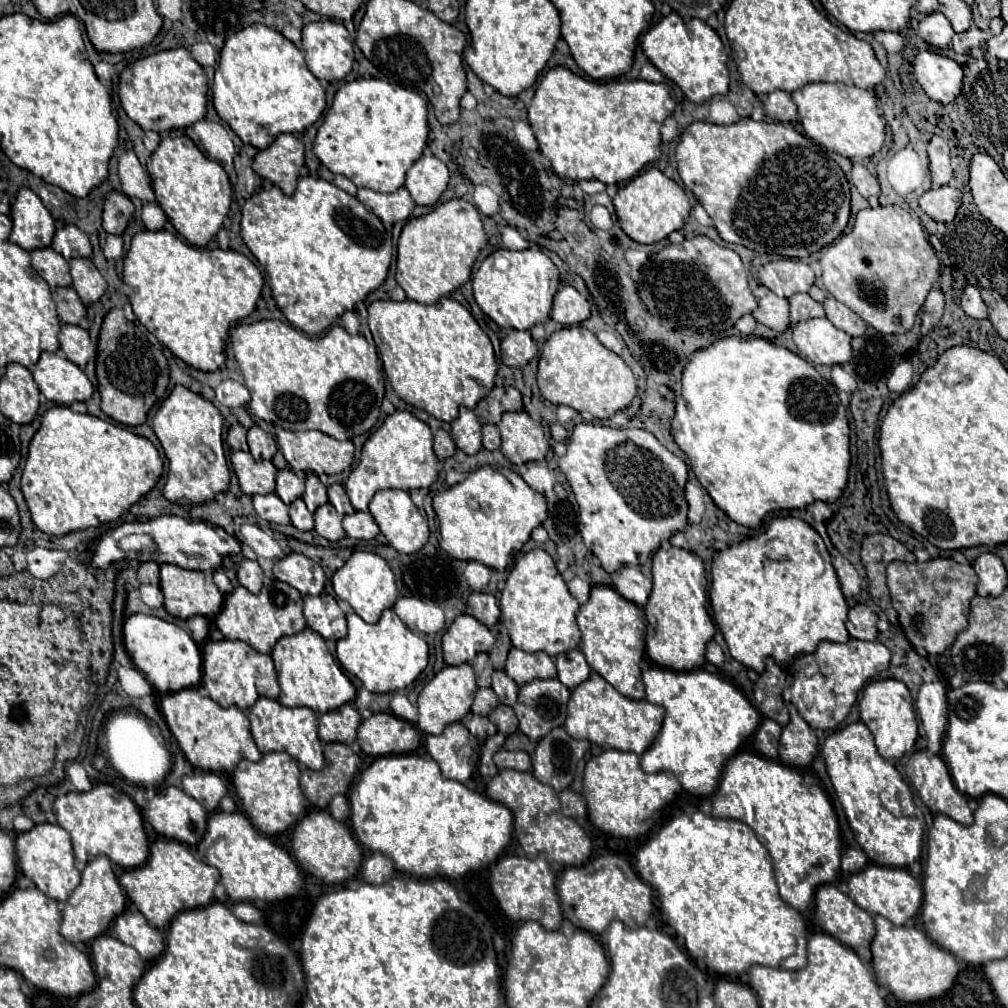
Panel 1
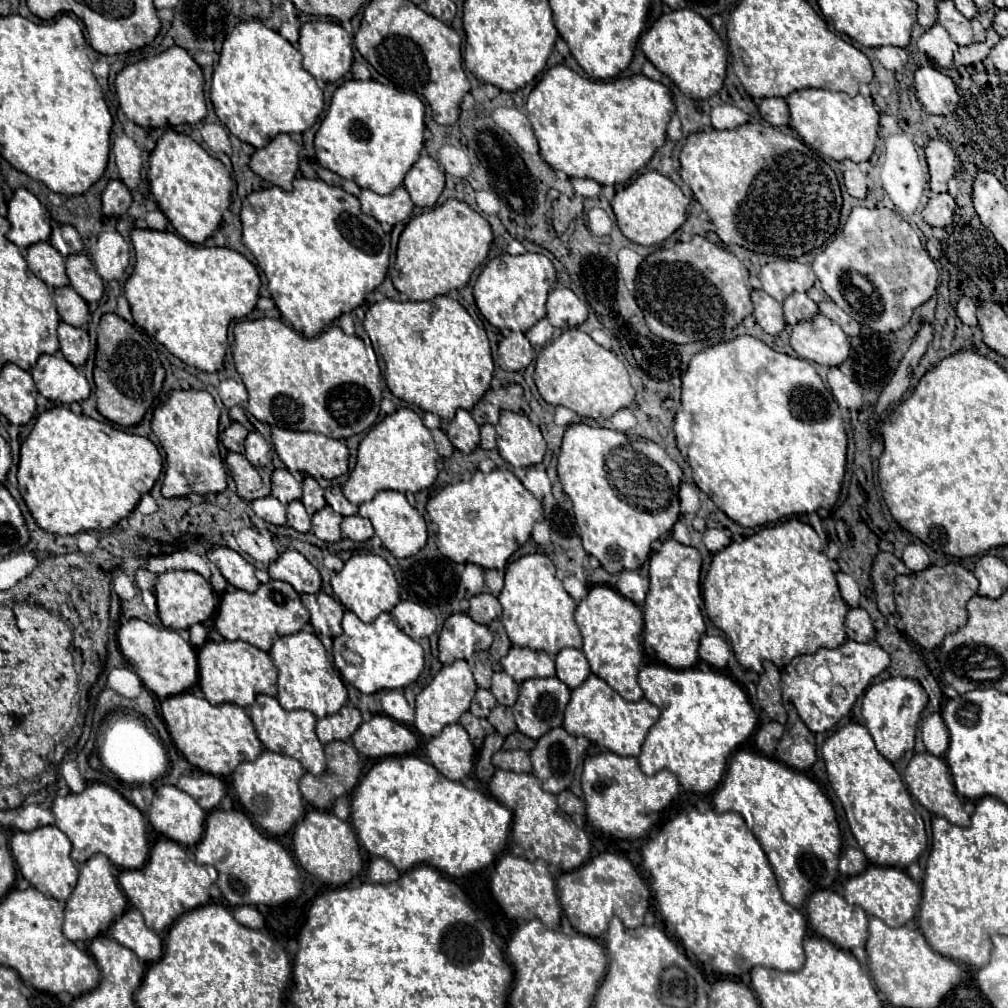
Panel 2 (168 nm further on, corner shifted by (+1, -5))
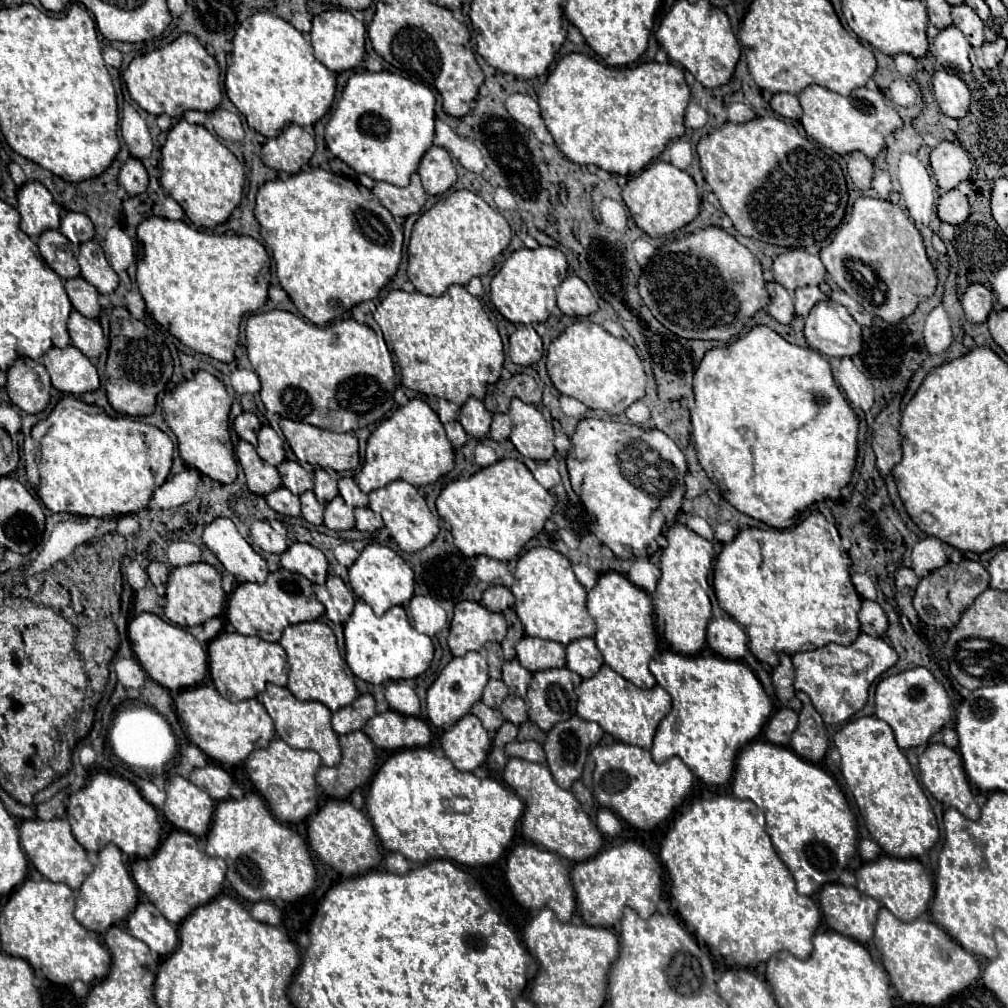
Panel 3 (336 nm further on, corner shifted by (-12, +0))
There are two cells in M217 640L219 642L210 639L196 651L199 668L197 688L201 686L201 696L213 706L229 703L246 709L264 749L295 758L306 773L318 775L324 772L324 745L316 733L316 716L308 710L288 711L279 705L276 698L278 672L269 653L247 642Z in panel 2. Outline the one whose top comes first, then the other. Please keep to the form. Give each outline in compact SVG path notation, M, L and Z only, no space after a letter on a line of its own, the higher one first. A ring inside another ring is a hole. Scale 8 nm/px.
M210 639L196 651L199 668L197 688L201 686L201 696L213 706L229 703L243 709L251 706L259 695L277 697L278 672L269 653L247 642L217 640L219 642Z
M266 695L257 696L253 704L246 707L246 714L251 718L257 738L263 744L264 749L295 758L306 773L318 775L326 770L324 745L321 744L316 733L317 719L314 714L301 709L285 710L279 705L276 697Z

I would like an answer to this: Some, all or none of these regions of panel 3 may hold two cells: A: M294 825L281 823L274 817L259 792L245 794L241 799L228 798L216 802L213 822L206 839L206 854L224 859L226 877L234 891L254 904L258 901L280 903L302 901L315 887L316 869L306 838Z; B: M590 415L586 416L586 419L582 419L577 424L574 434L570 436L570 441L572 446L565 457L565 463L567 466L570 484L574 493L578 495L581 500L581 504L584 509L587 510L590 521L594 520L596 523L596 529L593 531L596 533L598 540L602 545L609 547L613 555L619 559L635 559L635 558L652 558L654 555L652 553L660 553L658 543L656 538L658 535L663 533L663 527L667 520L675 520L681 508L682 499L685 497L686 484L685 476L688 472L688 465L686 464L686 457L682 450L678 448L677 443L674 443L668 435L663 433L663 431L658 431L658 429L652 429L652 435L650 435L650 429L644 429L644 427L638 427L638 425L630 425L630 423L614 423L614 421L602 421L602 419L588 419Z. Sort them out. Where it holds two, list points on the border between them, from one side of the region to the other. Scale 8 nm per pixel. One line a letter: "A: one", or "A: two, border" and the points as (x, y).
A: one
B: one

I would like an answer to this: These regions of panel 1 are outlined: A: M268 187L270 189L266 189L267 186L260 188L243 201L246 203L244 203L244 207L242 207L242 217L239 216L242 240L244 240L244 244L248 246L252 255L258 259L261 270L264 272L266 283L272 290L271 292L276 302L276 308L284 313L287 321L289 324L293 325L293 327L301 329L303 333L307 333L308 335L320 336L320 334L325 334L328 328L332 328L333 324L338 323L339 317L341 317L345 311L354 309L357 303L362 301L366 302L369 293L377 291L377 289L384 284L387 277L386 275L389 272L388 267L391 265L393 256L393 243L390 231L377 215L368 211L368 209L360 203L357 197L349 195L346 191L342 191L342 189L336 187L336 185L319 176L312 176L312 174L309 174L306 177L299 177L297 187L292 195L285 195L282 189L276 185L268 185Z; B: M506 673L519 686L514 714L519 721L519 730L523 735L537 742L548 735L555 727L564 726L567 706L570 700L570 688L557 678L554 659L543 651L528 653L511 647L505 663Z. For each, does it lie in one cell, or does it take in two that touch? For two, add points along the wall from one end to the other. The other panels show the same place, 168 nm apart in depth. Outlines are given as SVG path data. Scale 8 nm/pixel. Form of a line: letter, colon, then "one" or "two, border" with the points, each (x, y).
A: one
B: two, border (556, 678), (534, 678), (519, 686)

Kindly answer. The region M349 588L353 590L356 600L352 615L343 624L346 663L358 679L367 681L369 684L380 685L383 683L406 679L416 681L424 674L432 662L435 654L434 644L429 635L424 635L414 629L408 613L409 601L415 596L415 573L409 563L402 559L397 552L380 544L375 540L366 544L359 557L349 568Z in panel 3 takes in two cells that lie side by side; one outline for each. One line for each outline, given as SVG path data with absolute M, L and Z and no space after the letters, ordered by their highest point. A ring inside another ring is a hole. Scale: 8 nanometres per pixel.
M375 540L366 544L359 557L349 568L349 588L356 599L366 602L374 610L375 615L383 615L394 606L408 606L415 596L415 573L409 563L397 552Z
M356 599L353 613L343 628L346 663L353 675L369 684L380 685L399 679L414 682L429 669L435 654L431 637L414 629L406 606L394 606L378 616L370 605Z

